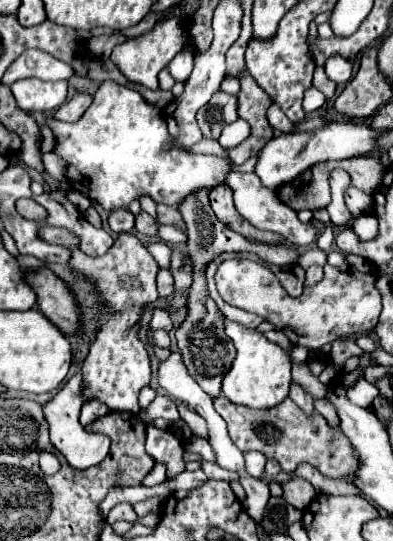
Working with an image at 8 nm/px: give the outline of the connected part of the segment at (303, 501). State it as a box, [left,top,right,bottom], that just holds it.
[282,478,318,508]

